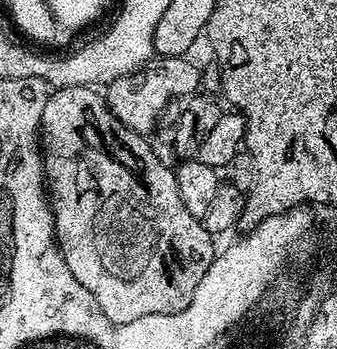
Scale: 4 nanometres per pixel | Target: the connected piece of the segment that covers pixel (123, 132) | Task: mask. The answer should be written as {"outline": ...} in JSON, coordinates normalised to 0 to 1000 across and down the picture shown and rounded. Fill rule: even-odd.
{"outline":[[[184,246],[157,255],[136,287],[136,309],[125,309],[119,335],[119,393],[125,398],[125,461],[131,470],[131,504],[136,544],[148,559],[148,599],[154,633],[166,653],[166,691],[208,779],[220,779],[220,802],[291,860],[291,883],[303,883],[309,903],[344,934],[386,928],[386,917],[409,917],[421,905],[457,905],[460,900],[525,900],[540,883],[552,883],[564,862],[552,837],[567,837],[582,819],[582,797],[573,788],[546,785],[546,774],[582,774],[602,779],[617,771],[623,725],[617,728],[620,685],[602,668],[588,665],[585,628],[573,625],[558,599],[534,582],[531,567],[513,562],[487,533],[475,533],[475,453],[451,433],[442,398],[421,384],[401,384],[374,355],[362,355],[320,312],[318,289],[297,281],[270,246]],[[499,797],[522,819],[499,819]]]}

